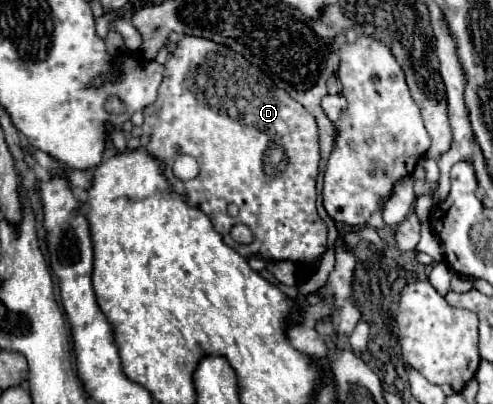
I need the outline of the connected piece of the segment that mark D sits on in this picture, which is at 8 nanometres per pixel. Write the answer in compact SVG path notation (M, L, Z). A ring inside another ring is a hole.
M183 37L169 61L165 63L165 77L159 87L159 97L153 105L143 109L143 135L141 147L165 163L165 177L171 183L175 193L181 193L187 205L201 209L213 221L213 227L221 233L223 241L235 249L245 259L261 257L265 261L291 261L297 265L297 273L307 275L321 261L321 255L327 251L327 225L317 213L317 175L319 175L319 135L315 117L297 103L289 93L275 91L271 79L247 63L241 55L235 55L213 41L201 37ZM215 73L223 73L221 83L217 85ZM231 75L233 85L227 85ZM177 155L191 155L197 159L201 171L191 181L179 181L171 167ZM227 205L237 205L239 213L231 217ZM235 223L243 223L253 231L255 241L251 245L235 245L229 237L229 229Z

